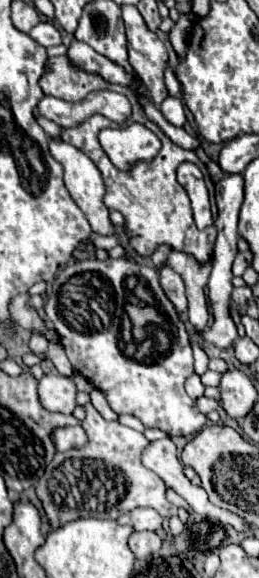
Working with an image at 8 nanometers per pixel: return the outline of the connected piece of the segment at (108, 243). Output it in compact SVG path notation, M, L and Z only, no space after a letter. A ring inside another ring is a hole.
M92 232L89 236L89 239L94 243L97 249L104 249L109 251L118 245L118 238L115 234L112 236L101 236Z

